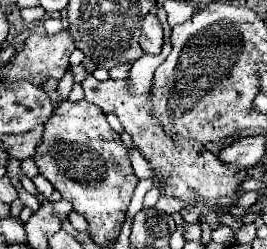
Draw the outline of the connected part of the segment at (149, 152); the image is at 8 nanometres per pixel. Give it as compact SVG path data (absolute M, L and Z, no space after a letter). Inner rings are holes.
M88 76L82 82L82 88L88 102L94 102L104 114L114 112L118 116L124 130L132 136L134 148L138 148L144 160L150 164L154 178L162 182L162 196L184 200L186 210L194 208L192 200L196 200L196 206L200 206L208 198L220 198L220 196L236 198L236 190L242 184L242 174L246 176L246 172L234 168L234 164L222 162L214 152L210 152L208 148L204 148L204 144L196 140L178 140L168 136L160 124L154 124L150 94L138 94L138 96L132 94L128 80L100 82L94 76Z

